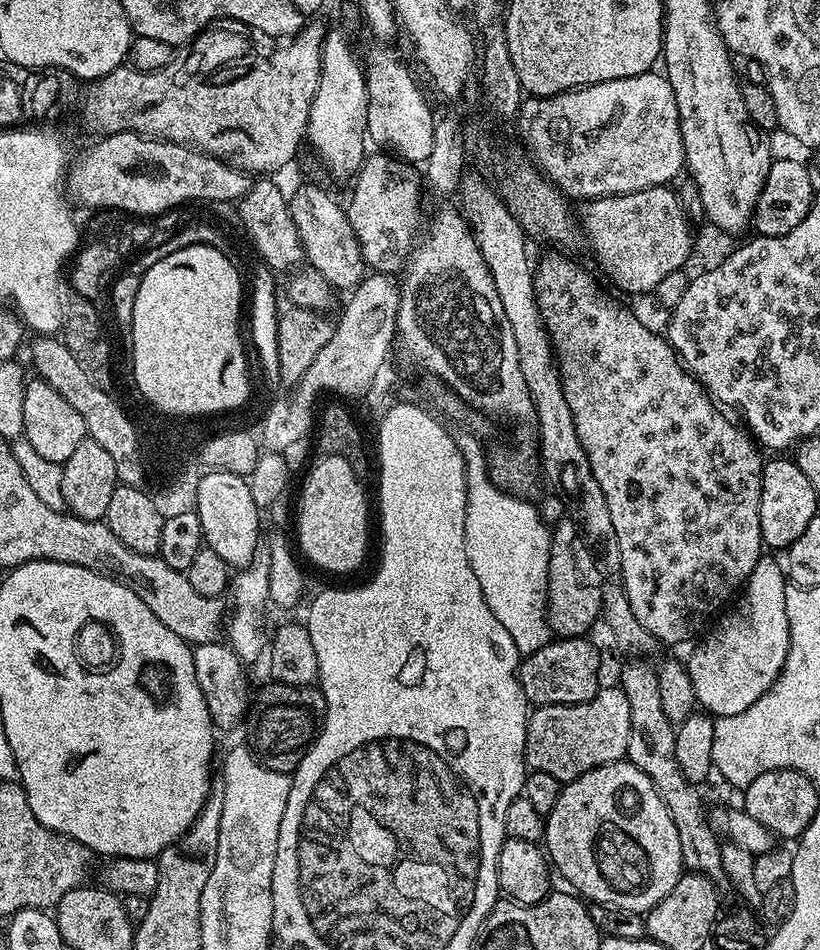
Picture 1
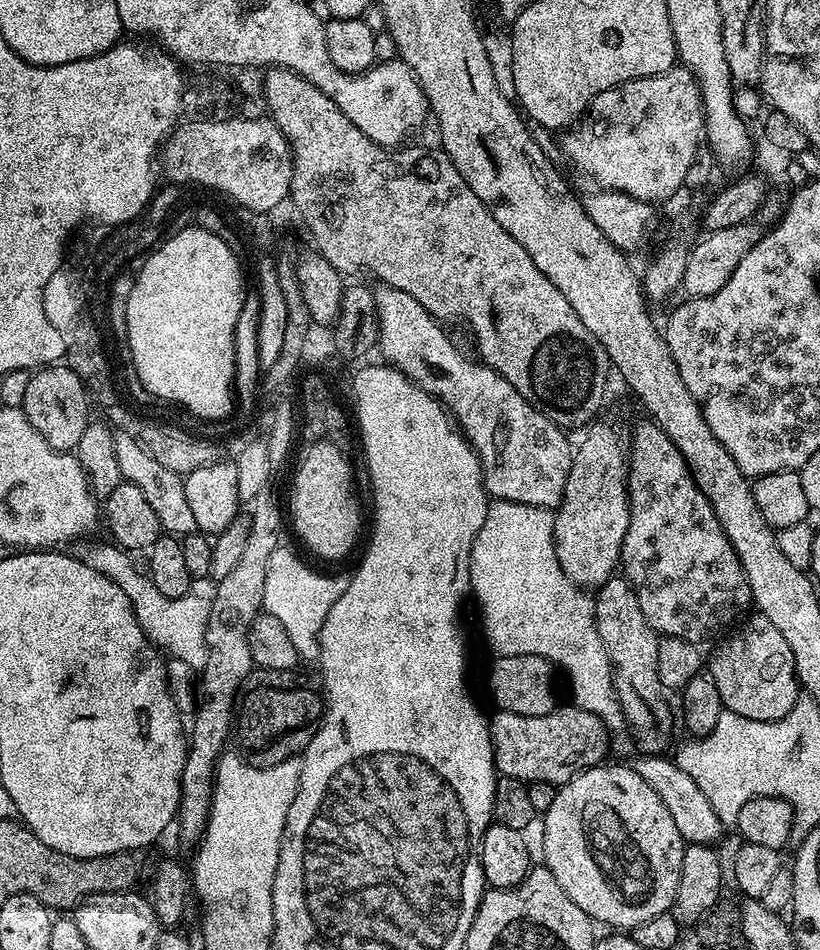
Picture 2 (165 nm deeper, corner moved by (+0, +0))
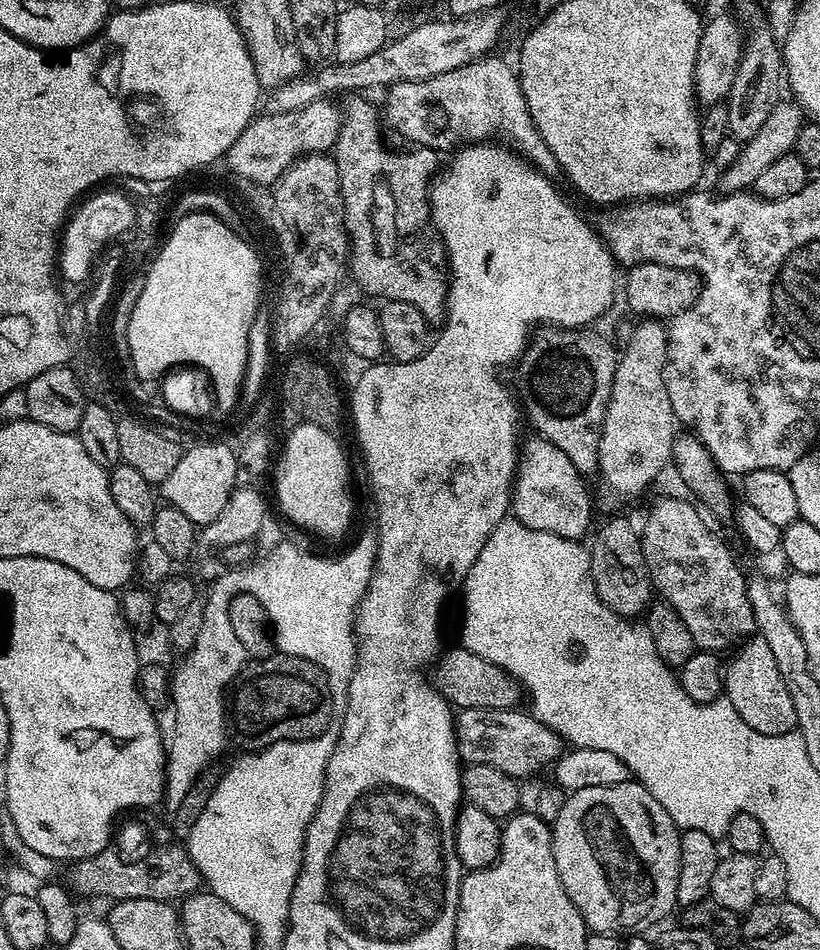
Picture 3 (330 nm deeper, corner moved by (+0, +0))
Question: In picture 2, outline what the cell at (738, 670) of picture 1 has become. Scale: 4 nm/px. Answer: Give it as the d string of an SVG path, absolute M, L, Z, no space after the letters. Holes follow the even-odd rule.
M759 614L753 617L753 620L745 619L735 629L737 632L713 654L712 661L709 664L707 661L706 672L714 678L714 686L718 686L727 711L742 718L770 722L790 714L796 705L798 681L794 654L790 654L790 645L774 627L774 622Z

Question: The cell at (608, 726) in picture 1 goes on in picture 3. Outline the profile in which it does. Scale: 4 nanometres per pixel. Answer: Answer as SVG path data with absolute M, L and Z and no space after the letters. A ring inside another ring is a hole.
M461 708L455 717L456 745L465 765L494 766L513 778L532 776L555 764L562 751L559 734L516 708Z

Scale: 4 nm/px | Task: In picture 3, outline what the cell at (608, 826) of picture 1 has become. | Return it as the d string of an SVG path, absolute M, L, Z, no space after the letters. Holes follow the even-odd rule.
M629 778L626 782L614 786L586 786L577 792L569 792L566 802L562 806L562 814L558 814L556 821L550 825L552 830L552 845L554 846L554 866L558 866L558 878L562 878L562 886L566 894L570 894L570 902L582 914L584 925L596 934L636 934L640 928L648 928L656 924L671 908L677 907L676 891L678 890L678 870L680 869L680 833L676 823L666 814L666 810L646 790L643 784Z

